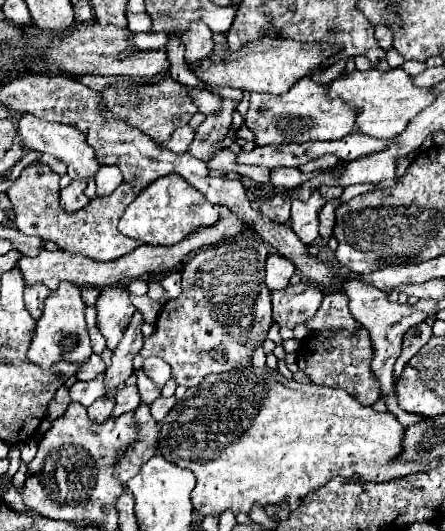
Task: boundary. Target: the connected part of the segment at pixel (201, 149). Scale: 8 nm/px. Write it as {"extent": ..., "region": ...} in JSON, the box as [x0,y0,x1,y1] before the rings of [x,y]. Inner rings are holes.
{"extent":[188,100,238,160],"region":[[[222,100],[220,112],[214,116],[206,116],[206,120],[196,128],[196,138],[188,148],[192,156],[200,160],[208,160],[214,152],[222,150],[220,140],[228,134],[236,106],[238,106],[236,100]]]}

